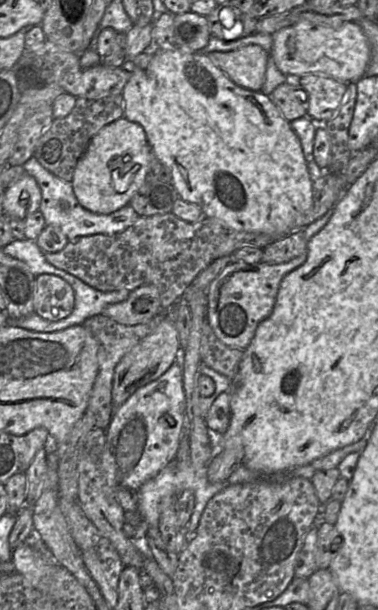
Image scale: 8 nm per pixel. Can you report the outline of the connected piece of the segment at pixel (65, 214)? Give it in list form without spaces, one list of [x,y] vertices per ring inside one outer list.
[[[32,156],[22,166],[40,187],[42,198],[39,210],[46,225],[58,227],[69,241],[96,234],[115,235],[125,231],[139,218],[139,214],[129,204],[110,214],[97,214],[85,209],[77,201],[72,182],[64,181],[49,172],[38,162],[35,156]]]

